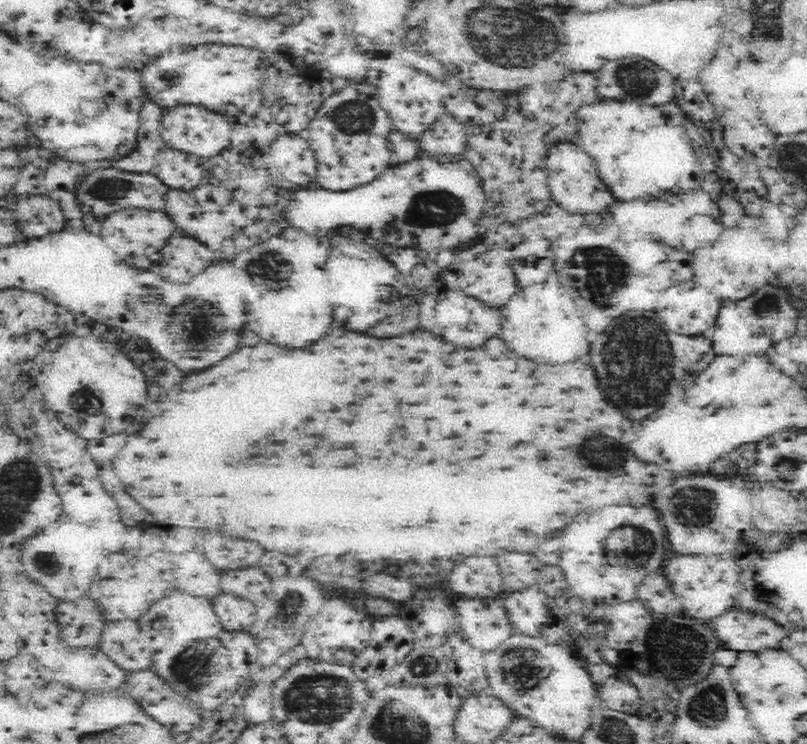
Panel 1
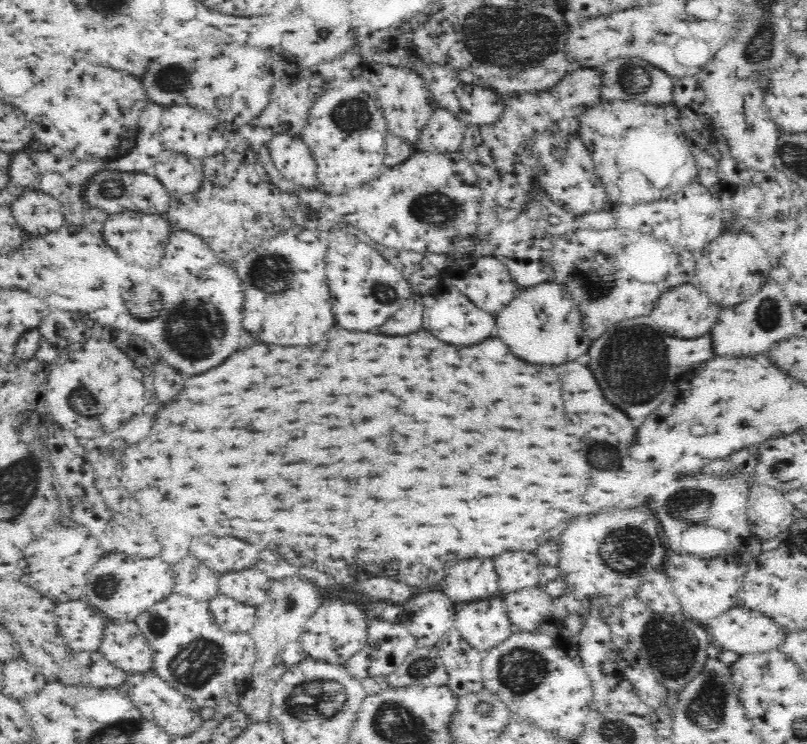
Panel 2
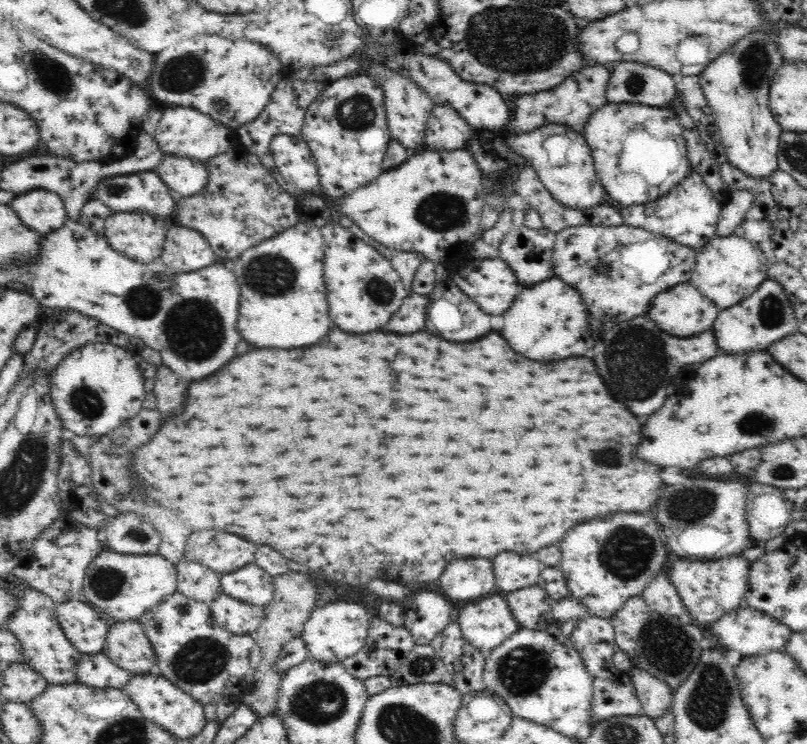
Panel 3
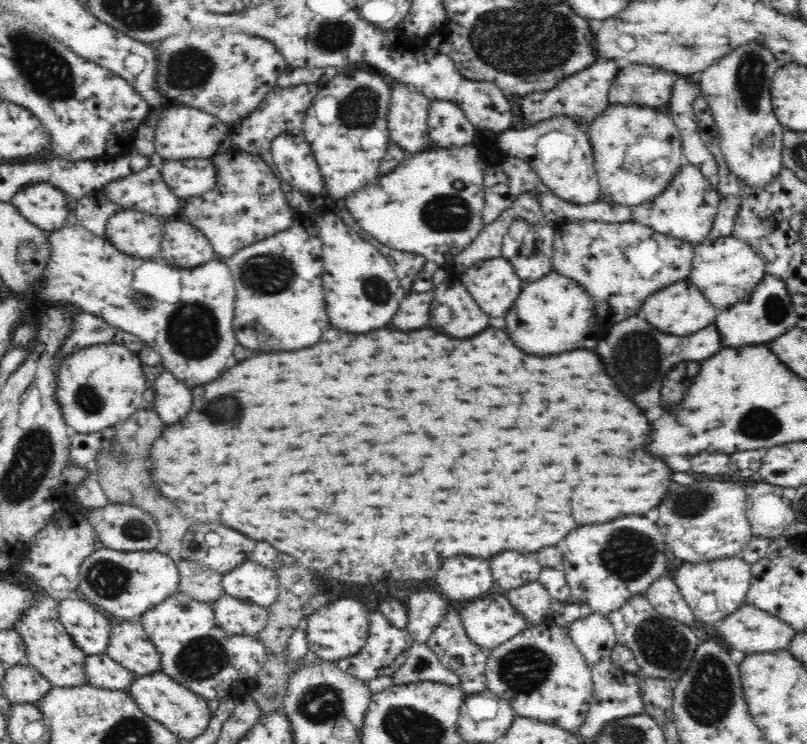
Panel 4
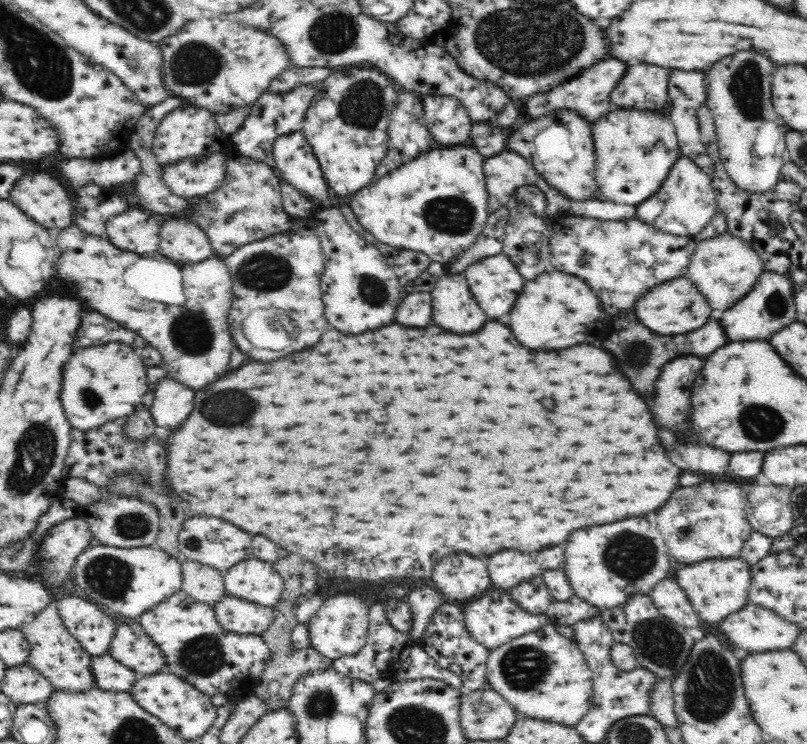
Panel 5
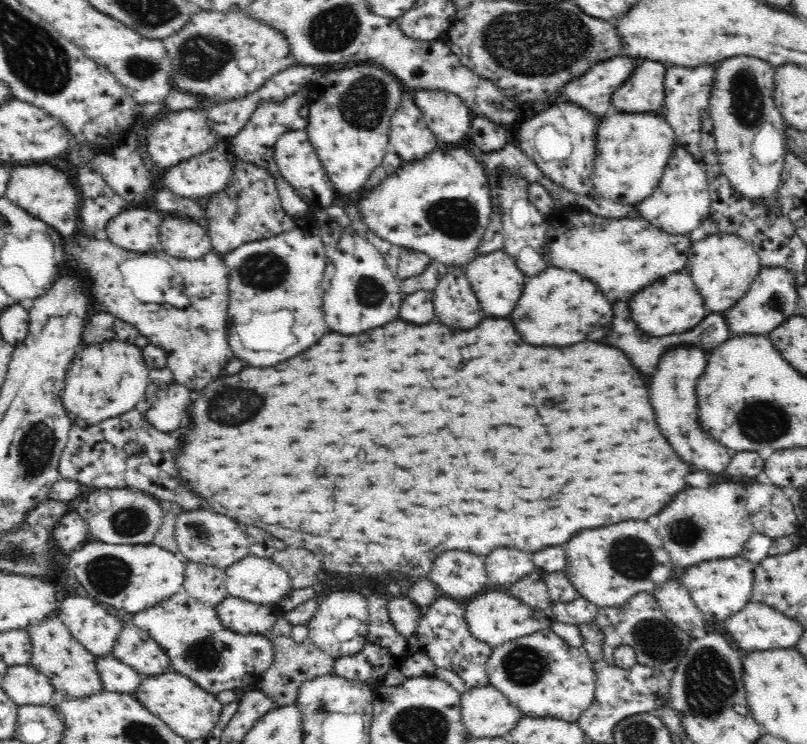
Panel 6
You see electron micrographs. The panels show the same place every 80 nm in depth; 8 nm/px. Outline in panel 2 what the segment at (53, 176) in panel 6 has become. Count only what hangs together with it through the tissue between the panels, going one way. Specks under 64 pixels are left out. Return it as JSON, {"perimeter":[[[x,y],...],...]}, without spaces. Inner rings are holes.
{"perimeter":[[[26,190],[30,194],[22,194],[20,198],[6,199],[6,202],[14,202],[10,206],[18,226],[26,230],[30,236],[48,234],[60,229],[66,224],[63,215],[62,204],[58,199],[47,195],[42,191]]]}

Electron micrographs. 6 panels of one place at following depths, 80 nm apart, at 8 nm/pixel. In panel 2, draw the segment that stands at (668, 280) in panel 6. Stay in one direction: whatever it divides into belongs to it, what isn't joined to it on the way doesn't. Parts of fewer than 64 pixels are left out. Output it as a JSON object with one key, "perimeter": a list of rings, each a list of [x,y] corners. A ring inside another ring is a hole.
{"perimeter":[[[685,283],[663,293],[656,302],[658,306],[651,310],[651,317],[658,326],[678,336],[698,338],[698,334],[706,334],[718,320],[720,306],[714,302],[694,284]]]}

